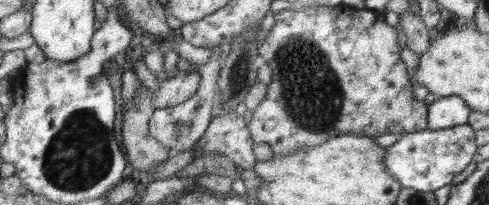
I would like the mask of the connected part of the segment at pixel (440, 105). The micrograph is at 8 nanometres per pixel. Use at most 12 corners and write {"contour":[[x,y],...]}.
{"contour":[[457,95],[436,97],[429,130],[468,123],[472,110]]}

